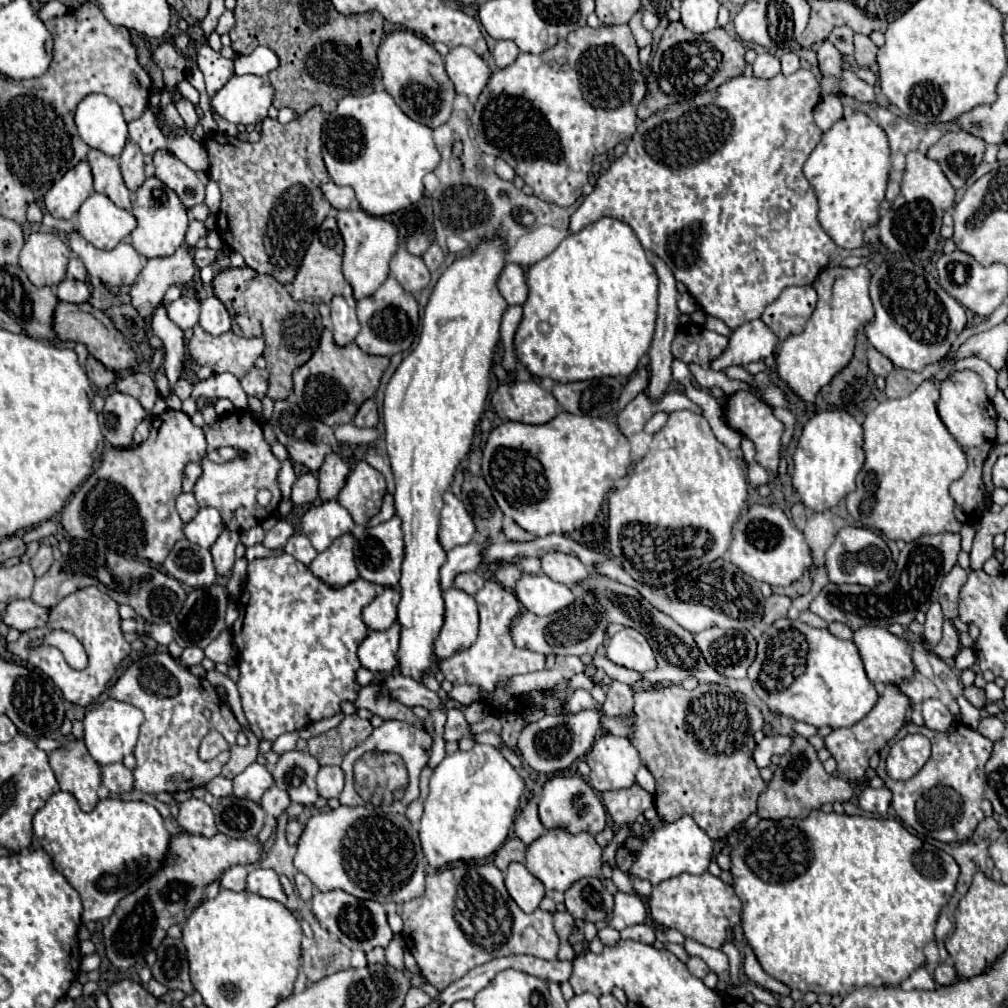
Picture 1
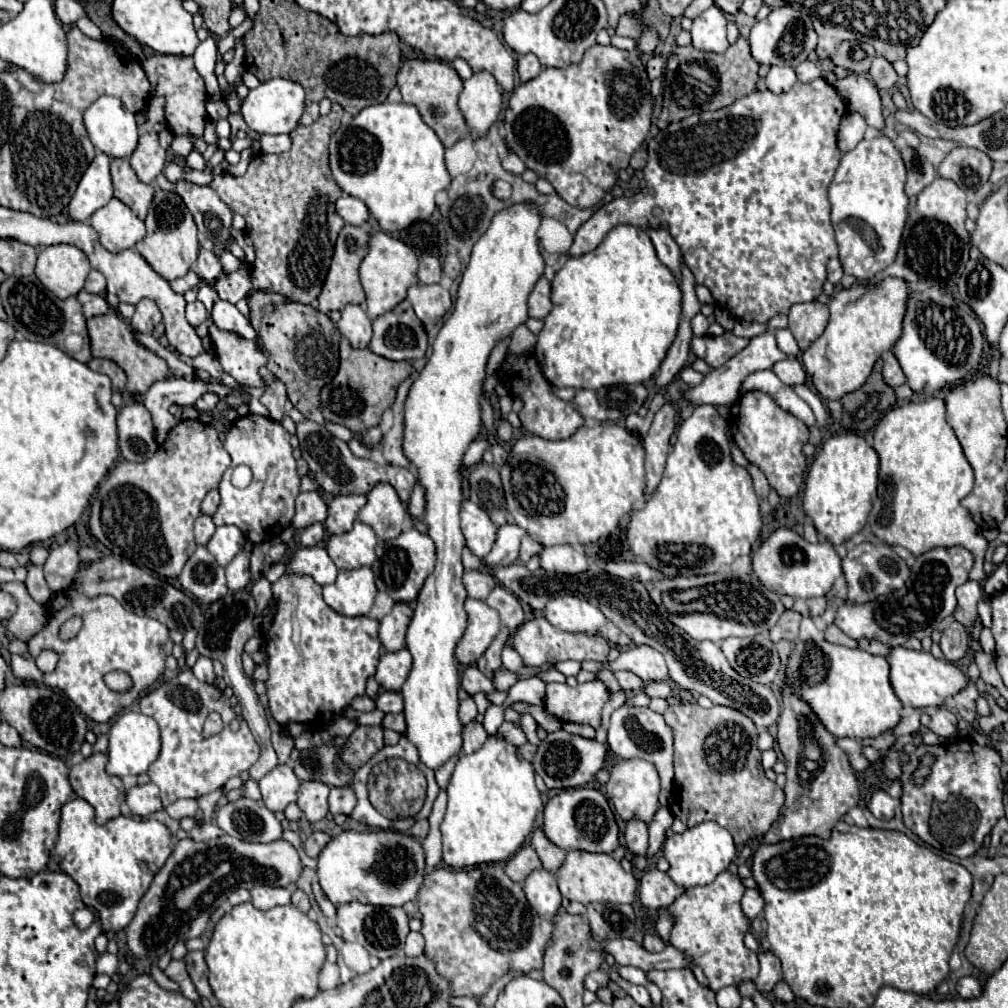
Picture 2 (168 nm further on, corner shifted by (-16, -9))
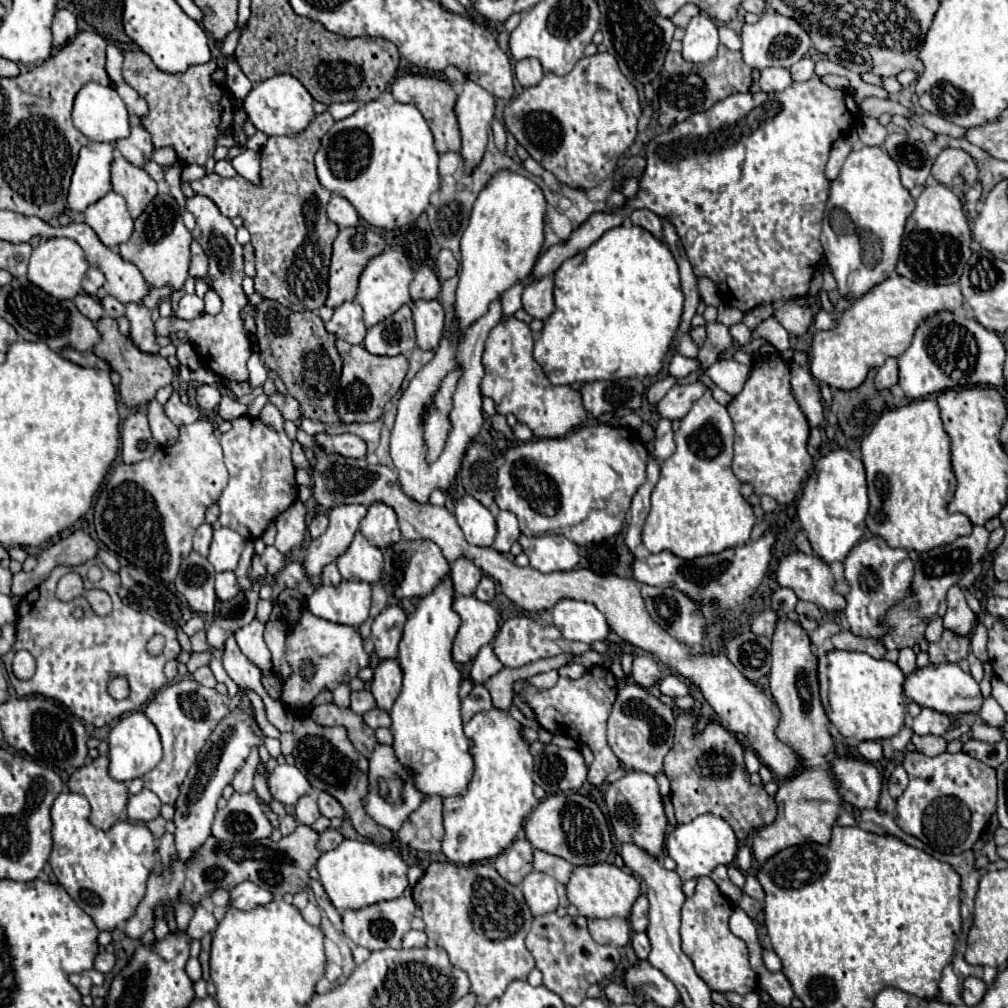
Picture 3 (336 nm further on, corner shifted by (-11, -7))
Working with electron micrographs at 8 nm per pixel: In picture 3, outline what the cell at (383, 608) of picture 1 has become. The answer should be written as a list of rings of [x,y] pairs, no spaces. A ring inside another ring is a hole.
[[[389,605],[375,617],[371,627],[371,641],[381,659],[397,657],[397,643],[403,633],[405,619],[407,615],[399,605]]]

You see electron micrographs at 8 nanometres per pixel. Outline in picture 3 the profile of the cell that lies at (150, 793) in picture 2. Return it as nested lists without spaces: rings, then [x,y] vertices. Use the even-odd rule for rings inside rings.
[[[141,789],[137,795],[131,795],[127,801],[127,813],[133,821],[151,821],[159,815],[161,801],[153,791]]]

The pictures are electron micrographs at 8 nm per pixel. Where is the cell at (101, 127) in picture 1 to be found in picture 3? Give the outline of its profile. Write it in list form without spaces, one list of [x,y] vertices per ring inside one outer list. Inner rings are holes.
[[[87,83],[77,93],[75,105],[73,105],[73,123],[89,141],[113,145],[115,141],[129,137],[129,113],[125,109],[125,103],[121,101],[115,89],[103,87],[99,83]]]

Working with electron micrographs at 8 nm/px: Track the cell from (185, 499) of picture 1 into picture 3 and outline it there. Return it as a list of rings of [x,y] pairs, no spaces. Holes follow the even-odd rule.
[[[203,523],[197,527],[195,537],[193,537],[193,549],[201,555],[207,555],[209,543],[211,543],[211,535],[213,535],[213,527],[209,523]]]

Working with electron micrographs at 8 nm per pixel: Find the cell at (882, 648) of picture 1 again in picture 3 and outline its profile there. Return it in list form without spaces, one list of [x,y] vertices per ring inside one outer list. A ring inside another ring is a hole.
[[[929,663],[921,669],[915,669],[913,673],[905,675],[903,693],[909,701],[915,701],[921,707],[929,707],[929,709],[935,709],[945,715],[979,711],[981,703],[983,703],[979,683],[969,673],[965,673],[957,663],[941,663],[941,665]]]

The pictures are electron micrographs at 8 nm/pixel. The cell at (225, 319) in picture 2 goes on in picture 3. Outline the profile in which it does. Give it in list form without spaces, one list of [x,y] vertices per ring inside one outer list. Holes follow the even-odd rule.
[[[209,289],[207,295],[205,295],[205,313],[217,315],[219,309],[221,309],[221,299],[219,299],[219,295],[217,295],[213,289]]]

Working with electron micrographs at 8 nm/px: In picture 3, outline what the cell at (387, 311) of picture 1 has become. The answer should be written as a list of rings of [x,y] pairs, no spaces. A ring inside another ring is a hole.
[[[403,305],[391,317],[373,325],[367,331],[363,345],[373,355],[391,355],[391,357],[409,355],[413,351],[413,347],[417,345],[411,309],[407,305]]]

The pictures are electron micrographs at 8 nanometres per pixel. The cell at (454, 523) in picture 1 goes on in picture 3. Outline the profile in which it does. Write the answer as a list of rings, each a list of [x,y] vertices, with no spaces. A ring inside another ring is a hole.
[[[465,495],[455,503],[455,519],[465,533],[467,543],[477,547],[489,547],[495,539],[497,527],[491,511],[473,497]]]

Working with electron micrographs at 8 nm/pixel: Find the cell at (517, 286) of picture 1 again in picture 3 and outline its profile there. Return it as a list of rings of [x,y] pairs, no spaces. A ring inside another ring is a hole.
[[[541,277],[533,279],[523,289],[523,309],[533,317],[545,321],[555,305],[553,305],[553,279]]]

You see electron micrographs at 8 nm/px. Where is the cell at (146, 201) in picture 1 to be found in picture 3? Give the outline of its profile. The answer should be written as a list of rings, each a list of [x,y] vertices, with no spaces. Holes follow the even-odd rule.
[[[159,193],[147,209],[135,219],[135,231],[129,241],[119,245],[119,253],[123,259],[135,263],[143,273],[145,281],[151,287],[169,285],[173,289],[181,289],[187,279],[189,269],[189,245],[193,237],[185,229],[181,219],[181,207],[173,199],[171,193]]]

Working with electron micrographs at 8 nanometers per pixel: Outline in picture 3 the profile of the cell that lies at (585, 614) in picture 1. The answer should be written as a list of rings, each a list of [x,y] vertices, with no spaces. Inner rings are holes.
[[[511,617],[503,623],[503,627],[499,629],[497,637],[493,639],[493,647],[495,653],[499,657],[499,661],[505,667],[523,667],[531,661],[537,659],[545,659],[545,657],[555,657],[561,653],[571,653],[571,655],[581,655],[585,651],[591,649],[589,643],[579,643],[579,641],[567,641],[559,629],[555,625],[541,625],[531,617]]]

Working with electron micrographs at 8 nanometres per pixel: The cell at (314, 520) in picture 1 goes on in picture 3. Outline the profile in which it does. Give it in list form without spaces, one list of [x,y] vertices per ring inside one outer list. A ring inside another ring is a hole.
[[[355,533],[353,543],[343,555],[337,557],[335,565],[343,575],[343,579],[375,583],[379,581],[383,557],[375,545],[371,545],[361,533]]]

